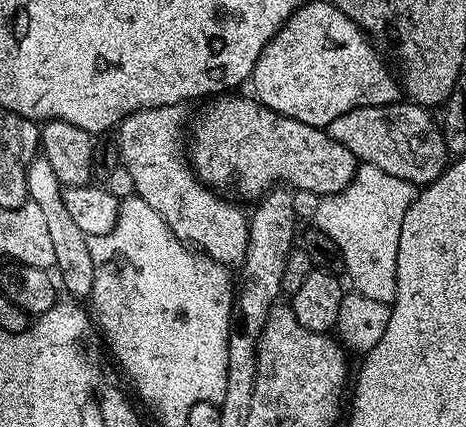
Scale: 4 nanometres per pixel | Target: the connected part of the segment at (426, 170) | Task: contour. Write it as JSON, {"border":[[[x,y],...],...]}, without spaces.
{"border":[[[397,101],[390,105],[370,105],[350,109],[350,113],[334,117],[334,121],[330,121],[326,130],[330,137],[334,137],[334,141],[346,145],[346,149],[350,149],[350,153],[354,153],[354,157],[360,163],[378,165],[378,169],[390,173],[390,177],[402,177],[402,181],[413,185],[427,185],[434,182],[447,169],[450,162],[441,124],[437,120],[435,123],[432,115],[433,112],[429,108],[422,107],[419,103]]]}

